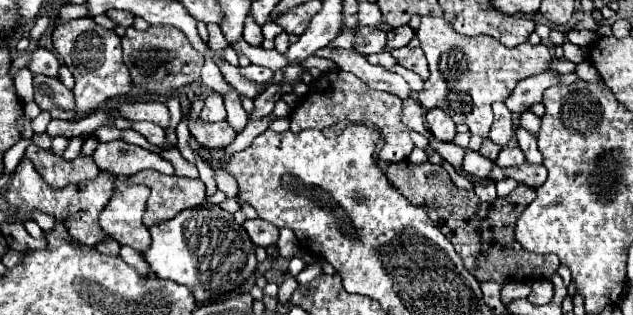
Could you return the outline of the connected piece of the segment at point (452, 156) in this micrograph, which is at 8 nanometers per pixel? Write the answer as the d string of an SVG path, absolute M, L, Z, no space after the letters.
M430 138L430 146L432 146L432 148L434 148L446 162L450 162L450 164L456 168L458 174L462 174L462 176L468 178L470 182L486 184L486 182L490 180L490 178L480 178L480 176L476 176L476 174L468 174L468 172L464 170L462 162L464 162L464 156L466 156L468 148L456 146L456 144L452 144L452 142L440 142L440 140L436 140L436 138Z

